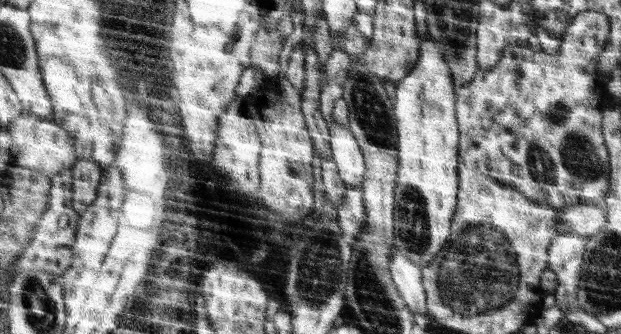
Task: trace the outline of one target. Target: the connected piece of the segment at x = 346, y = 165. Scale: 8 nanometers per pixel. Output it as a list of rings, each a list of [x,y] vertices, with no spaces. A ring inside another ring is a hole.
[[[334,121],[328,127],[331,158],[337,165],[340,179],[345,185],[360,186],[364,180],[365,161],[354,134]]]

